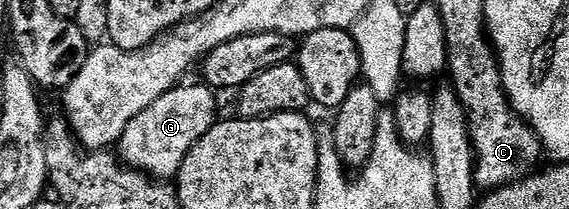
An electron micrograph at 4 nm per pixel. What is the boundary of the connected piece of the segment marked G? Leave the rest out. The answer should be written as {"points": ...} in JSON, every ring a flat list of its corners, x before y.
{"points":[[183,83,156,98,148,110,140,110,140,114,128,122,116,145,117,155,127,168,137,168,163,182,173,181,177,177,192,146,196,146,196,142,204,138,204,134,208,134,208,130,216,123,214,111,218,104,214,101,215,93,205,83,197,83]]}

